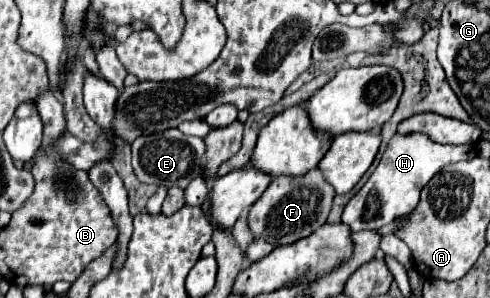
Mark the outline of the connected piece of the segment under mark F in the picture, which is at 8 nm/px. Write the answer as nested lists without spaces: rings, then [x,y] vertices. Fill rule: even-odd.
[[[318,169],[308,171],[300,177],[274,177],[264,195],[250,207],[248,225],[254,237],[266,237],[274,247],[296,243],[312,235],[326,223],[334,199],[334,187],[322,177]]]

